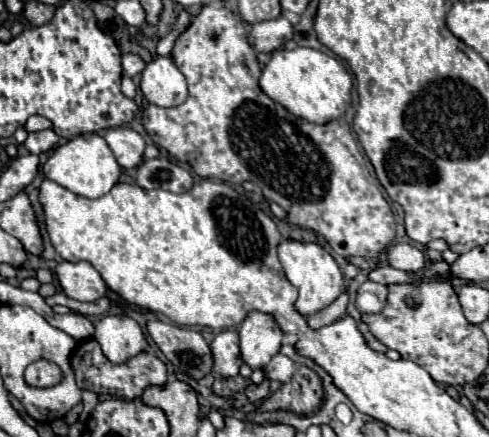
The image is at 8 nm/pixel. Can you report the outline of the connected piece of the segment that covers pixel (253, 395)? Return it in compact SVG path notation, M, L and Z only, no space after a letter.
M265 379L259 386L253 388L247 387L245 394L250 402L262 401L269 395L270 380Z

